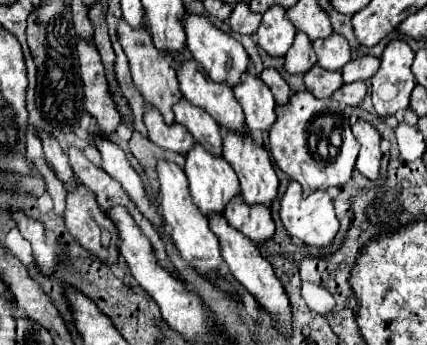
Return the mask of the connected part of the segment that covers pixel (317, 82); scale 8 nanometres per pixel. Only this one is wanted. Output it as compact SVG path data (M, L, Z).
M314 65L304 73L304 83L306 83L306 89L312 91L316 97L320 99L330 97L342 85L342 73L328 71L328 69L322 69L320 65Z

